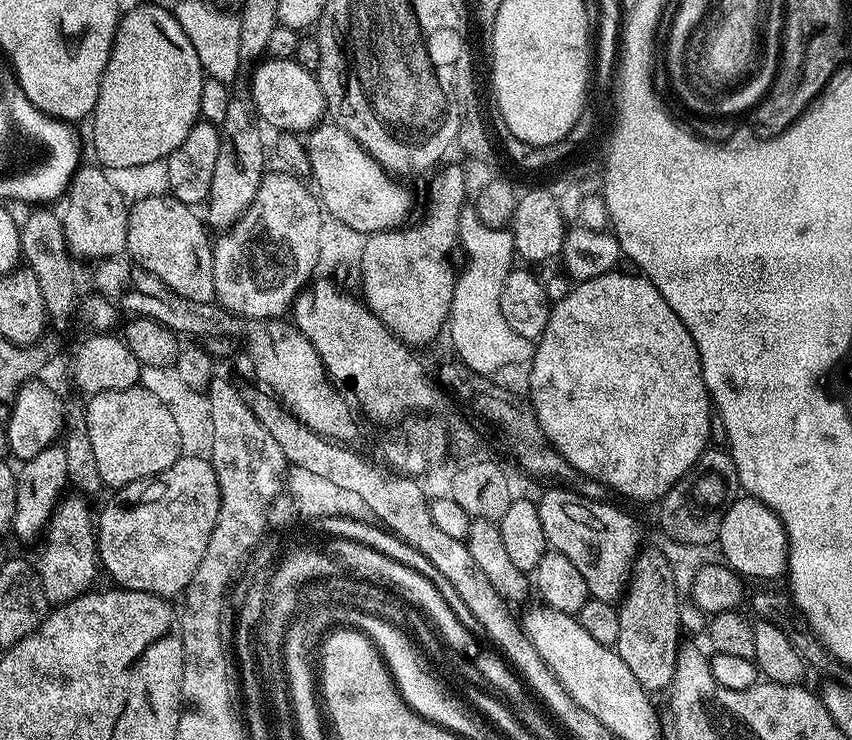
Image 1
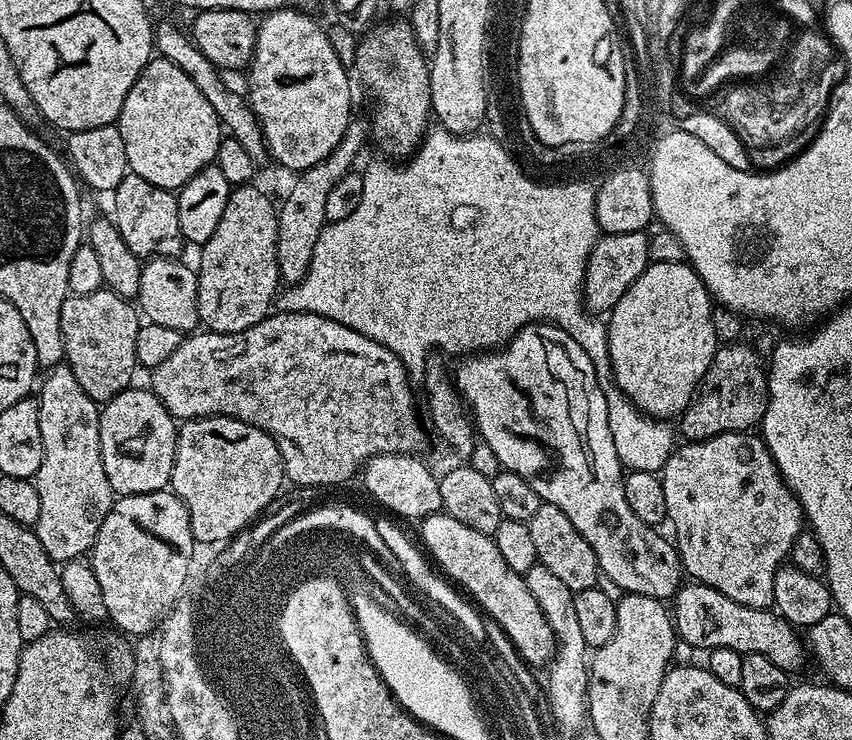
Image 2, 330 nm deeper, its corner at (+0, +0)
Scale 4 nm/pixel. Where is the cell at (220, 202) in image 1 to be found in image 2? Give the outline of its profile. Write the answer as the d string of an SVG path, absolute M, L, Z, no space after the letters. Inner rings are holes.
M233 187L218 230L199 249L198 314L200 324L209 332L239 334L250 330L250 326L262 322L273 311L278 296L276 287L282 284L278 270L278 208L256 187Z

